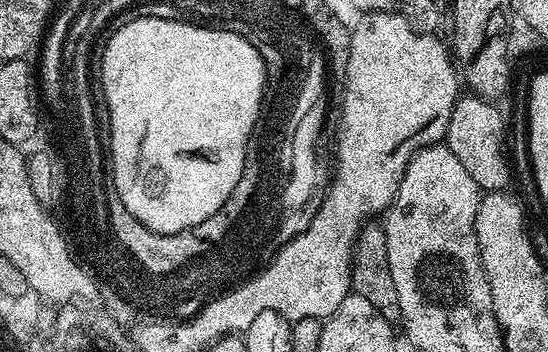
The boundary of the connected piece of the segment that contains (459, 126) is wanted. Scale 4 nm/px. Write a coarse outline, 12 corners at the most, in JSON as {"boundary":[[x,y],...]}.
{"boundary":[[465,94],[444,143],[478,189],[511,184],[507,120]]}

